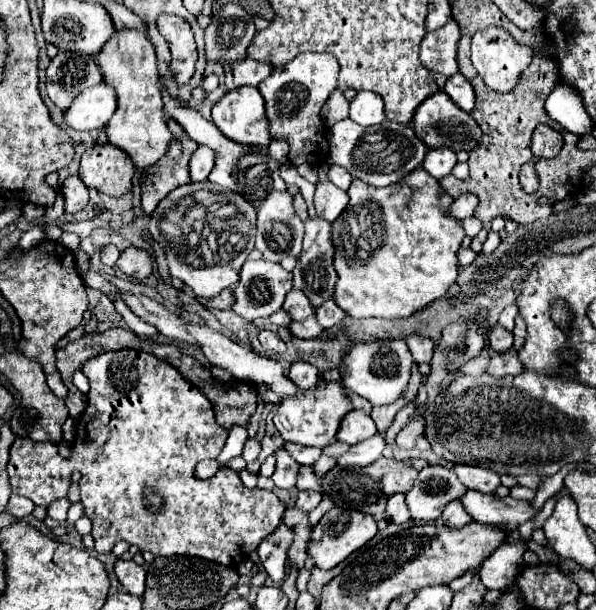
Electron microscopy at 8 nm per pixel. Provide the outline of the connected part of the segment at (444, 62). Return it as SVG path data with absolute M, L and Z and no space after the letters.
M453 19L437 31L427 31L419 53L423 67L427 67L433 73L441 73L445 77L453 77L459 71L457 43L459 43L459 27L457 23L453 23Z

